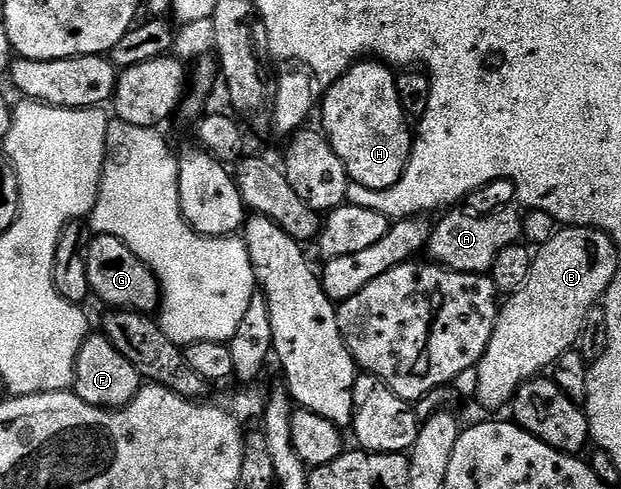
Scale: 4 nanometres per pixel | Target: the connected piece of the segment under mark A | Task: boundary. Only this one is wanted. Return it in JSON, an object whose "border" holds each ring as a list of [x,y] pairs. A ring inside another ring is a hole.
{"border":[[[501,207],[490,215],[468,215],[465,211],[457,211],[461,209],[446,210],[440,216],[442,219],[433,223],[427,248],[428,258],[446,271],[475,275],[492,272],[495,257],[499,257],[507,245],[518,242],[523,235],[522,212],[513,207]]]}

